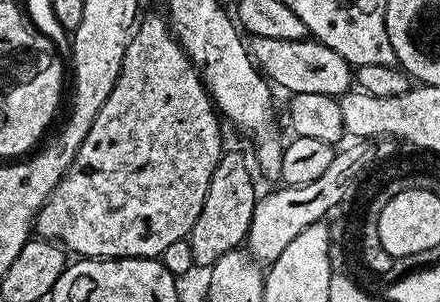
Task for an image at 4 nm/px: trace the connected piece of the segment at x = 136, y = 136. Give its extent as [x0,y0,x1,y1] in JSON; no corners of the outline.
[33,16,225,259]

